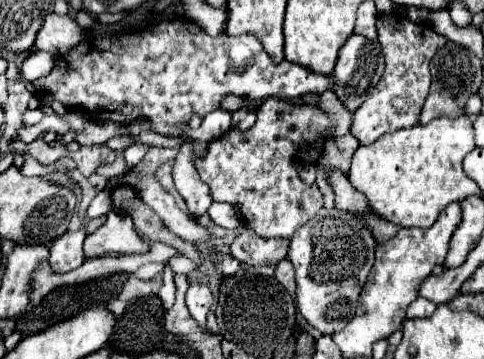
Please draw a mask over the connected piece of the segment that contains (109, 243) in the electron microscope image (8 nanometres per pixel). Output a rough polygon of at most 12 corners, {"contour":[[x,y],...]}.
{"contour":[[112,210],[104,226],[88,234],[88,258],[146,254],[150,250],[126,212]]}

